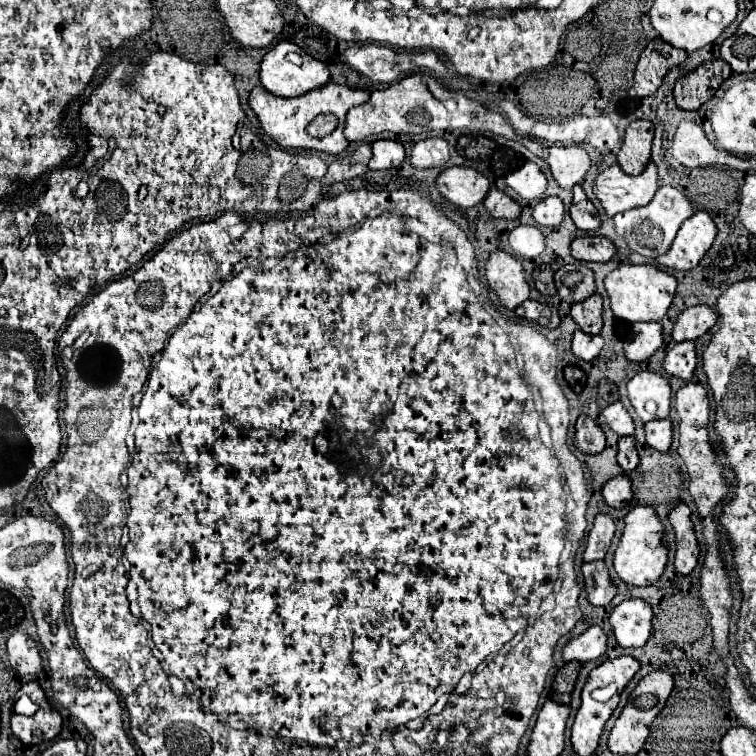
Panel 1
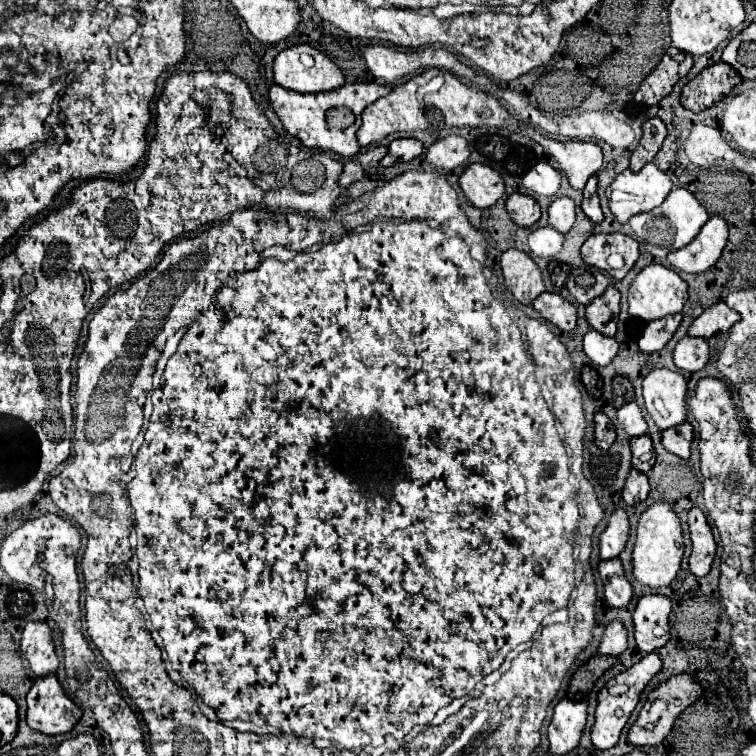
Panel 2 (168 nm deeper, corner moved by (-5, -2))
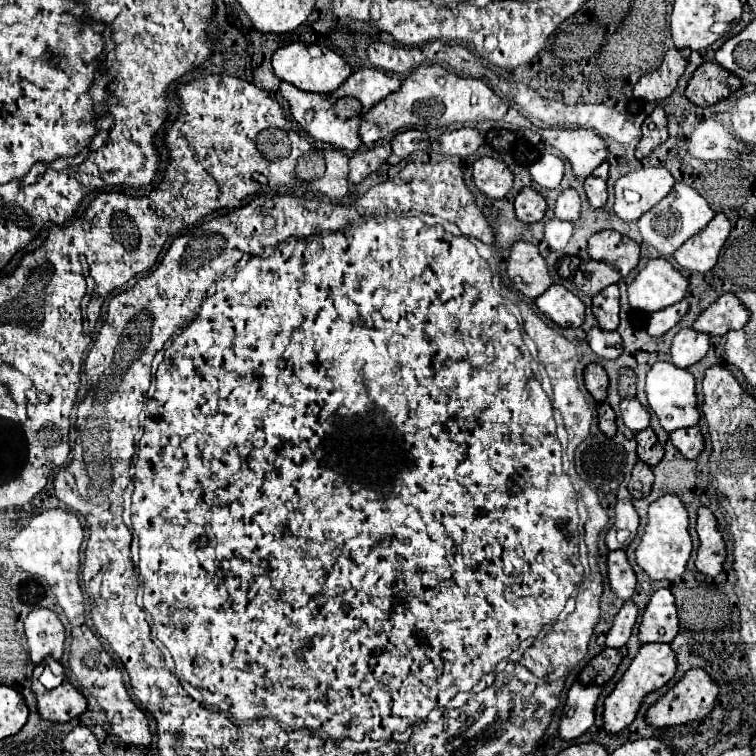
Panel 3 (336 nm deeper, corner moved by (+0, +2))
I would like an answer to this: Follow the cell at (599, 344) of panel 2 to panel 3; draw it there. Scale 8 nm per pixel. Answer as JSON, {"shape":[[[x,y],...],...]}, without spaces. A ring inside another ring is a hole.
{"shape":[[[593,326],[589,332],[587,332],[587,342],[591,346],[591,350],[601,356],[601,358],[607,358],[607,360],[613,360],[613,358],[619,358],[621,352],[623,352],[623,346],[621,346],[621,336],[619,332],[605,332],[601,330],[599,326]]]}

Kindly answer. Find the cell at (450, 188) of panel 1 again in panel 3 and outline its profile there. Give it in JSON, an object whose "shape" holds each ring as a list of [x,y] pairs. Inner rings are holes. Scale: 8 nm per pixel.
{"shape":[[[479,158],[473,164],[473,182],[487,198],[503,198],[513,186],[513,172],[495,158]]]}

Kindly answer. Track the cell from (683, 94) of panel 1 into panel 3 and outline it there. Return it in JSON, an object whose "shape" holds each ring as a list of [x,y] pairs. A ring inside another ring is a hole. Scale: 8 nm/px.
{"shape":[[[705,62],[695,70],[685,94],[695,106],[705,108],[717,104],[719,100],[729,98],[731,92],[739,88],[741,88],[741,80],[737,76],[733,76],[715,62]]]}

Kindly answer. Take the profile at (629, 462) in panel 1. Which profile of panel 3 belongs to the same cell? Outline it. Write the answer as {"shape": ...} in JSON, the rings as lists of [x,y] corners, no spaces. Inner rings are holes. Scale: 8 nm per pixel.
{"shape":[[[645,428],[637,434],[637,454],[649,466],[657,466],[661,462],[663,446],[651,428]]]}

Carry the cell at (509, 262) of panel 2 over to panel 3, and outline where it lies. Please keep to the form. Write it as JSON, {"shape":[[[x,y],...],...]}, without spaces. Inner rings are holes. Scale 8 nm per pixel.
{"shape":[[[529,242],[513,244],[507,272],[513,280],[513,286],[531,300],[541,296],[553,284],[545,258],[541,256],[539,248]]]}

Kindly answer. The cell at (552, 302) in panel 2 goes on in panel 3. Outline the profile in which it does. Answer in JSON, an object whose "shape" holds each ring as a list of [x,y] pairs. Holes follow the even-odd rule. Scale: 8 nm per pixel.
{"shape":[[[553,284],[549,290],[545,290],[535,304],[547,318],[565,328],[579,328],[585,320],[585,304],[559,284]]]}

